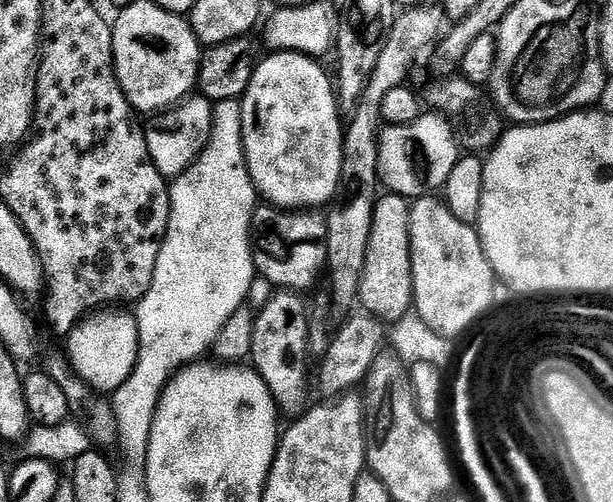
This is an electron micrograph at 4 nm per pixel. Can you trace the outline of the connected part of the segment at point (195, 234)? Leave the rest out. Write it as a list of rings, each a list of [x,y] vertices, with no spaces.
[[[220,101],[214,107],[214,126],[208,147],[180,176],[173,178],[170,191],[170,222],[166,238],[156,259],[156,271],[150,290],[137,302],[136,318],[139,329],[138,358],[126,382],[112,394],[114,414],[118,420],[117,444],[130,457],[145,458],[150,442],[154,413],[162,398],[166,384],[174,374],[197,362],[201,353],[211,352],[220,327],[232,319],[237,309],[247,304],[246,296],[254,285],[256,270],[250,250],[250,231],[256,212],[254,180],[246,166],[244,139],[242,138],[242,103]]]

